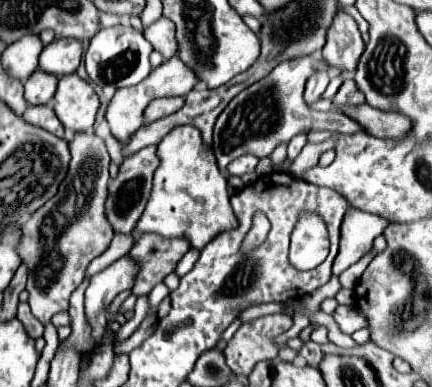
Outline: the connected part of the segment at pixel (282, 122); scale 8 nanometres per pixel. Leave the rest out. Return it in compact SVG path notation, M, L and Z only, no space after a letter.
M316 55L298 57L292 61L284 61L274 67L264 79L256 81L252 87L246 87L240 95L236 95L228 107L220 113L214 125L214 141L212 149L218 161L218 169L228 177L226 165L234 161L240 155L256 155L256 157L268 157L280 143L290 143L290 139L298 133L310 133L310 131L330 131L330 133L356 133L362 131L362 127L346 117L340 111L320 113L310 109L304 99L302 91L306 85L306 79L312 77L316 71L324 71L328 63L324 59L318 59Z

